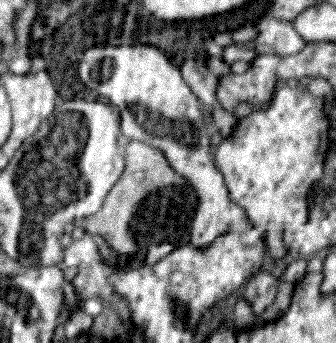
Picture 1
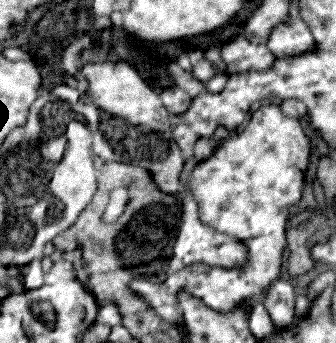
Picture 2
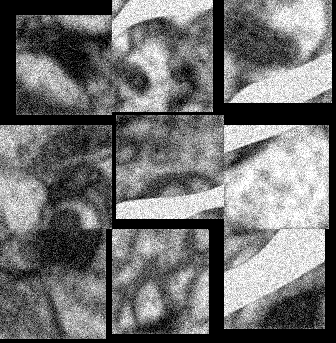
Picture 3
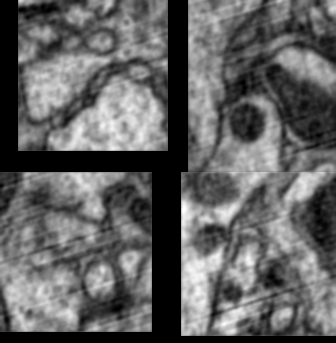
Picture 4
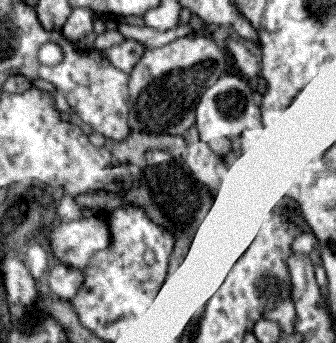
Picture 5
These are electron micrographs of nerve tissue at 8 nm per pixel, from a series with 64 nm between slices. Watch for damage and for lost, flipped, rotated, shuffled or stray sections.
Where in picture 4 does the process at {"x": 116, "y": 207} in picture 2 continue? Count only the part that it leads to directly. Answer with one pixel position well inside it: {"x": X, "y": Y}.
{"x": 331, "y": 321}

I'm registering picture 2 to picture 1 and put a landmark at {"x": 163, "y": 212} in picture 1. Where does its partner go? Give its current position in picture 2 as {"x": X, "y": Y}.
{"x": 139, "y": 232}

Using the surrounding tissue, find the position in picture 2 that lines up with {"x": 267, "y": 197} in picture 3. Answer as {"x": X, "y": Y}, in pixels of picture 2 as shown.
{"x": 239, "y": 186}

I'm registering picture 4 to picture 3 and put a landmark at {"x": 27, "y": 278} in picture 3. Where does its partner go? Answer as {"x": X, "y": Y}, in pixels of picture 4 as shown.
{"x": 335, "y": 255}

